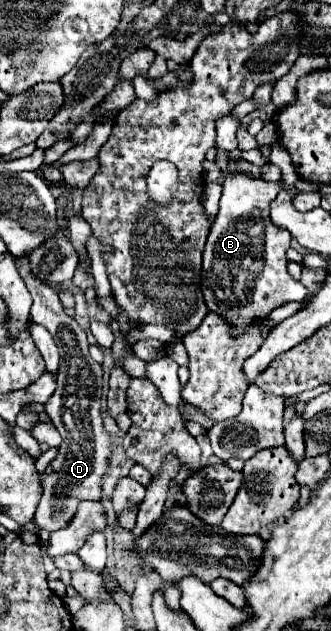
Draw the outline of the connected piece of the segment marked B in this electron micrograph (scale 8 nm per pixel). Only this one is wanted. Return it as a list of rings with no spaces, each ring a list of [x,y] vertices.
[[[243,173],[227,175],[219,213],[215,215],[203,249],[203,297],[209,311],[223,317],[231,335],[243,335],[255,321],[269,315],[287,301],[307,297],[307,287],[287,273],[287,255],[291,233],[277,227],[269,217],[269,205],[277,197],[281,183],[253,179]]]

